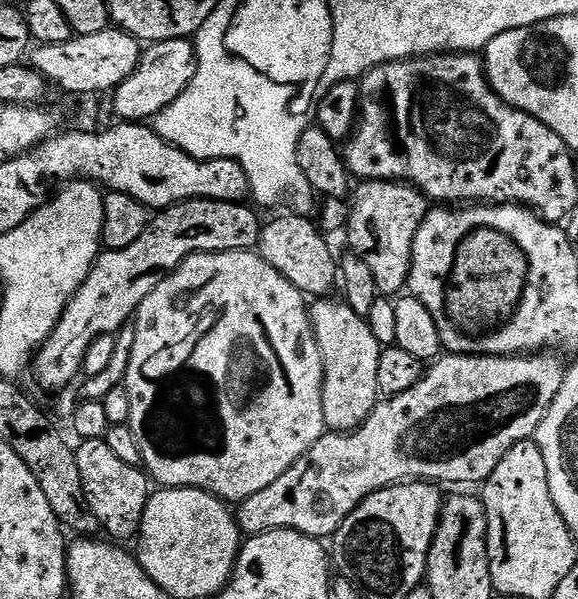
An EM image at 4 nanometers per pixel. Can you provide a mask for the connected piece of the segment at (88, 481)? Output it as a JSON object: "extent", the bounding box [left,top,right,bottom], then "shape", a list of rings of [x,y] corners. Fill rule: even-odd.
{"extent":[75,438,151,544],"shape":[[[104,438],[81,442],[75,451],[86,502],[90,506],[90,512],[98,518],[100,529],[109,533],[106,535],[110,539],[121,544],[125,544],[128,538],[129,541],[136,539],[141,533],[143,512],[151,493],[148,473],[141,466],[132,466],[116,458],[111,448],[107,448]]]}

